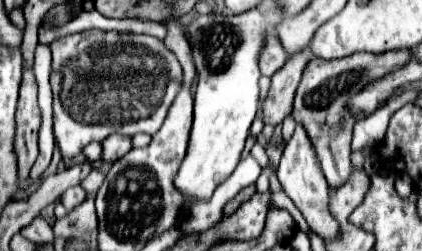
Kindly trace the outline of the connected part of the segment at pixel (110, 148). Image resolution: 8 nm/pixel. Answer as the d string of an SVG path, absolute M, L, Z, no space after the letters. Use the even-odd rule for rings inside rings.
M113 134L105 142L101 142L101 146L103 146L101 160L117 162L121 156L125 156L125 152L131 150L131 138L129 136L121 136L121 134Z

